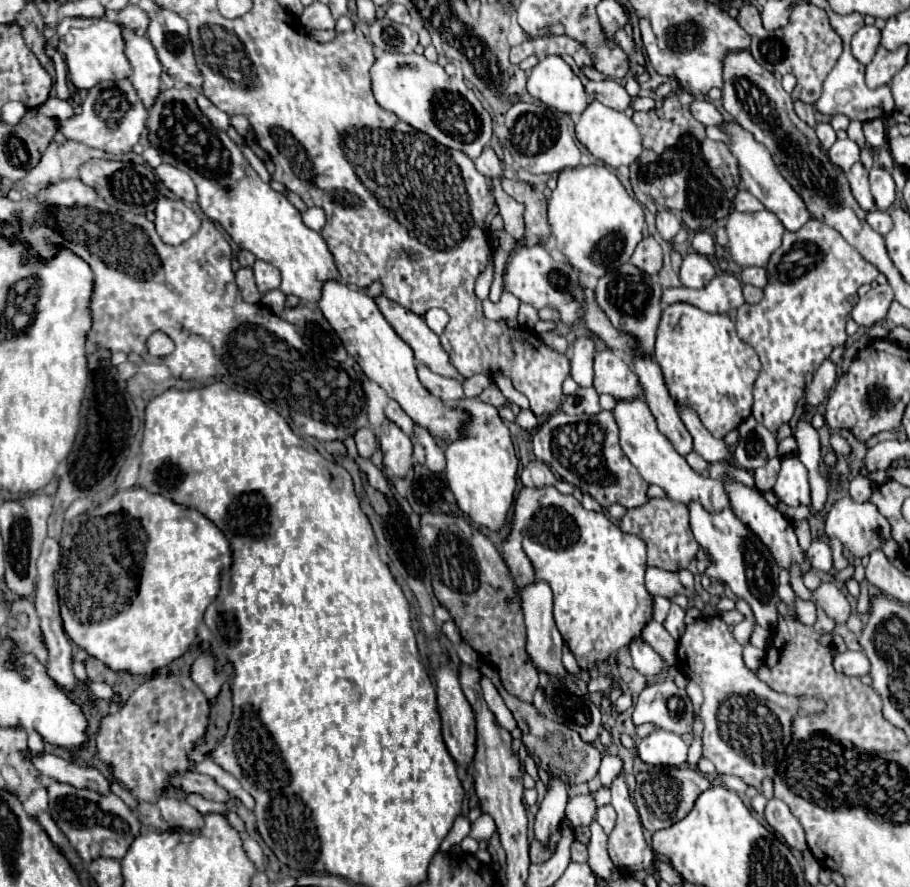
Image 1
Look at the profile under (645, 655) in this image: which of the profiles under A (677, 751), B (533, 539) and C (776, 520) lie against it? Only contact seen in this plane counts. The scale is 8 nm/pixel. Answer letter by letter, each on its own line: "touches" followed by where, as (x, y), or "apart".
A: apart
B: touches (631, 641)
C: apart

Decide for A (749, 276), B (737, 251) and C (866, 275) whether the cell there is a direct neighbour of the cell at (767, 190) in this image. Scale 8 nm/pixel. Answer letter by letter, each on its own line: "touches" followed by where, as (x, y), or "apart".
A: apart
B: touches (777, 217)
C: touches (800, 227)

